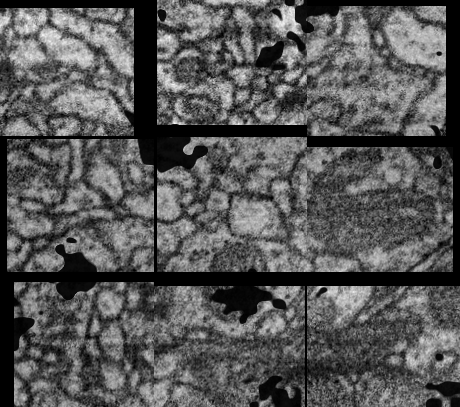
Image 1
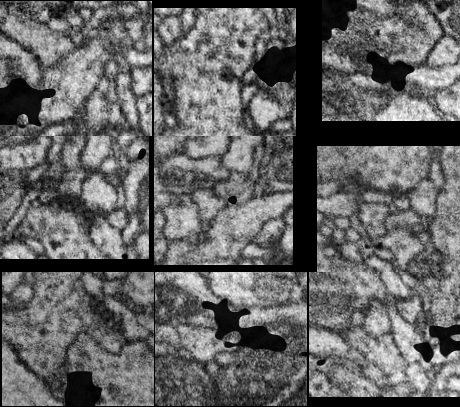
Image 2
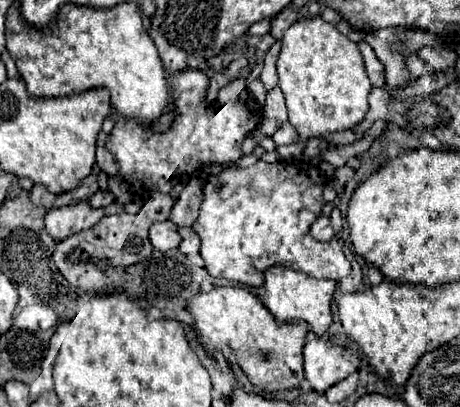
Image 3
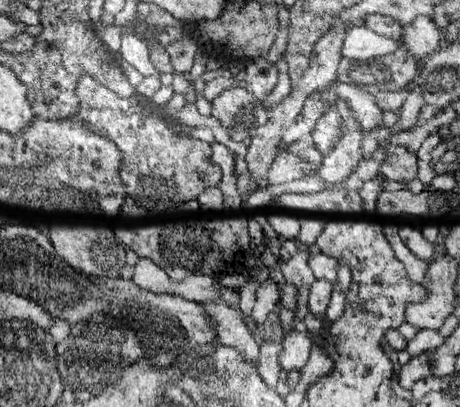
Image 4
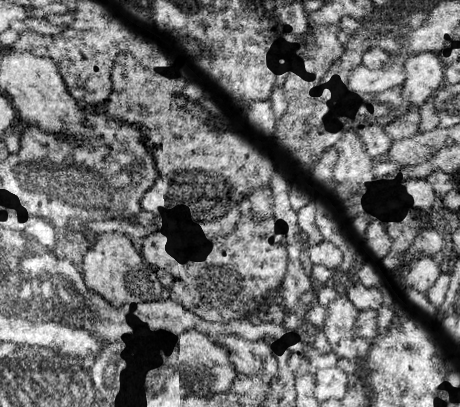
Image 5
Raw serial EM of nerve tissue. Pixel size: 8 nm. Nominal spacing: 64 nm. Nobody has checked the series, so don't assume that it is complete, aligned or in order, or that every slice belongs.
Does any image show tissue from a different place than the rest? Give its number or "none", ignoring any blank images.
3

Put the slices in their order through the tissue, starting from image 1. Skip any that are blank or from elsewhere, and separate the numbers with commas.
1, 4, 5, 2

